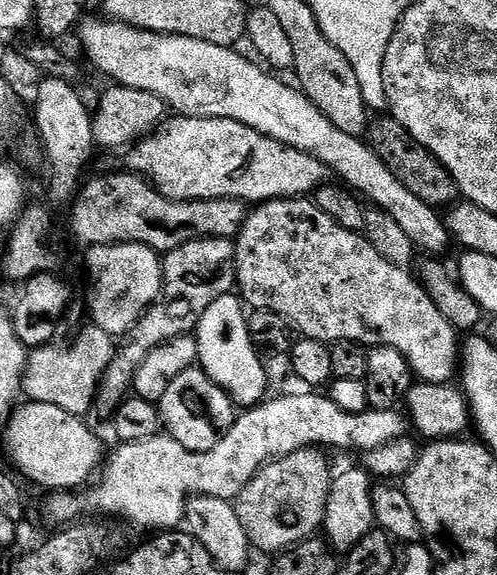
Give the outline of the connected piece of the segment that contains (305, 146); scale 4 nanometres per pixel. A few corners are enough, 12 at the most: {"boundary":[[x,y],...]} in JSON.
{"boundary":[[104,16],[79,26],[110,83],[235,120],[328,166],[411,236],[442,215],[368,141],[232,46]]}

